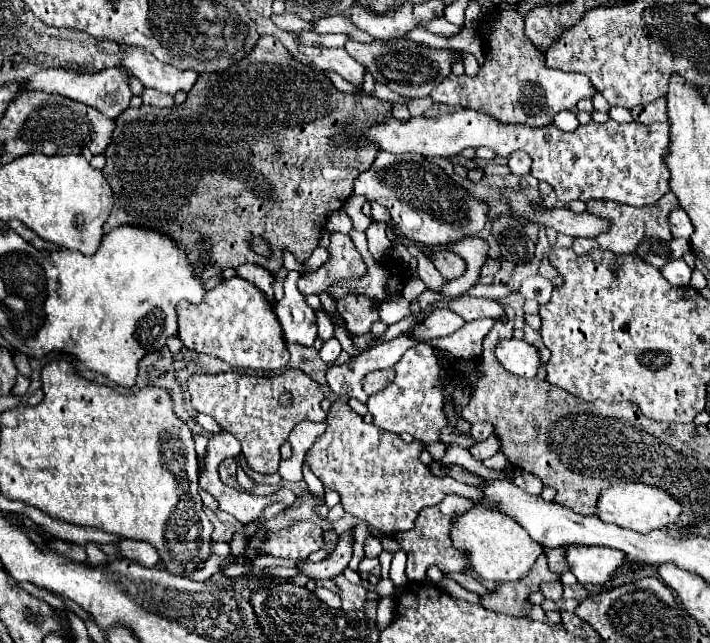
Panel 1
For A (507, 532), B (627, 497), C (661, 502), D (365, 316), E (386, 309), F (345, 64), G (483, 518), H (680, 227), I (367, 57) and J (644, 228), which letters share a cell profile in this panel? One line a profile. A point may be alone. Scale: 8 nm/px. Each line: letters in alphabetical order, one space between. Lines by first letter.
A G
B C
D
E
F
H
I
J

